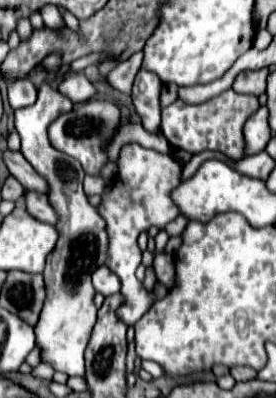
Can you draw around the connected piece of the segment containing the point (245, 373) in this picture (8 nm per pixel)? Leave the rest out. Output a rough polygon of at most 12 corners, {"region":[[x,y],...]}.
{"region":[[246,366],[230,368],[236,382],[254,380],[258,372]]}

